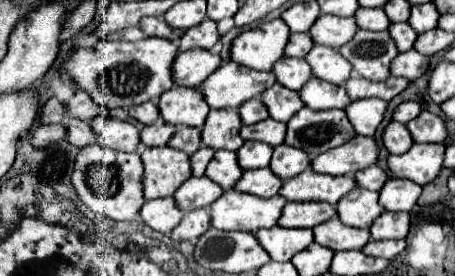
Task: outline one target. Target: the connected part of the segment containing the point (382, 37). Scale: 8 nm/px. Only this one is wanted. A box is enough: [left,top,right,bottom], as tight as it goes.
[339,31,399,81]

